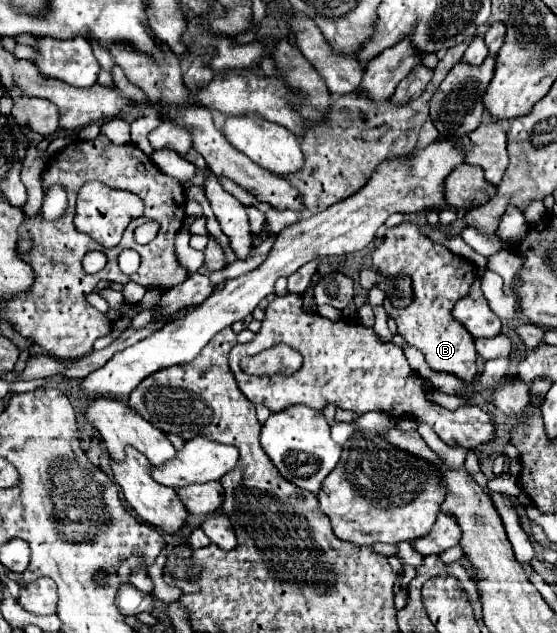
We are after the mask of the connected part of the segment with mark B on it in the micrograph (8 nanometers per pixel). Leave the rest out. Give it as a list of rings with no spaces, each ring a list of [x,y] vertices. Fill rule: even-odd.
[[[401,224],[387,230],[387,236],[373,252],[373,266],[383,272],[385,276],[391,274],[409,274],[413,280],[413,304],[407,308],[393,308],[389,300],[385,300],[385,310],[391,318],[397,322],[397,332],[405,338],[407,344],[415,346],[423,352],[425,362],[435,372],[447,372],[457,376],[465,382],[465,388],[459,392],[459,396],[471,400],[475,396],[475,378],[477,378],[477,352],[473,346],[473,336],[457,324],[457,320],[451,318],[451,310],[459,298],[463,298],[475,276],[477,270],[471,262],[465,258],[453,254],[441,244],[431,242],[425,234],[421,234],[417,224]]]

